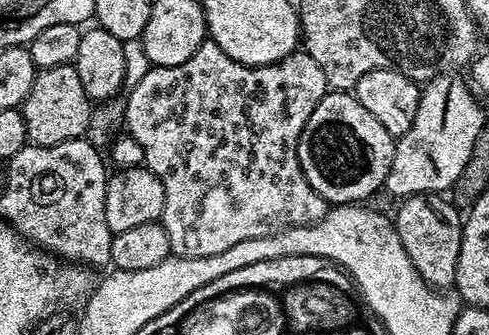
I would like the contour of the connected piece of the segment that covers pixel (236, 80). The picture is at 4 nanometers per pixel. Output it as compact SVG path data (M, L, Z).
M205 39L187 58L187 62L179 62L179 66L163 66L158 68L151 66L143 78L139 78L137 84L128 89L129 97L123 100L123 128L124 131L143 150L143 164L163 182L163 214L160 223L165 225L167 238L171 238L171 253L183 258L198 260L199 258L211 258L211 254L223 254L223 250L231 250L231 246L236 246L238 242L247 242L251 238L263 238L264 236L274 236L277 232L283 232L287 228L302 228L308 224L317 224L326 214L327 202L307 182L303 174L303 166L299 162L297 147L299 138L303 134L303 126L307 126L307 118L311 118L311 110L319 106L319 102L325 96L327 85L323 78L323 70L319 70L319 65L315 58L311 58L303 50L291 53L287 58L283 58L274 64L264 64L258 68L248 68L245 64L235 62L211 39Z

